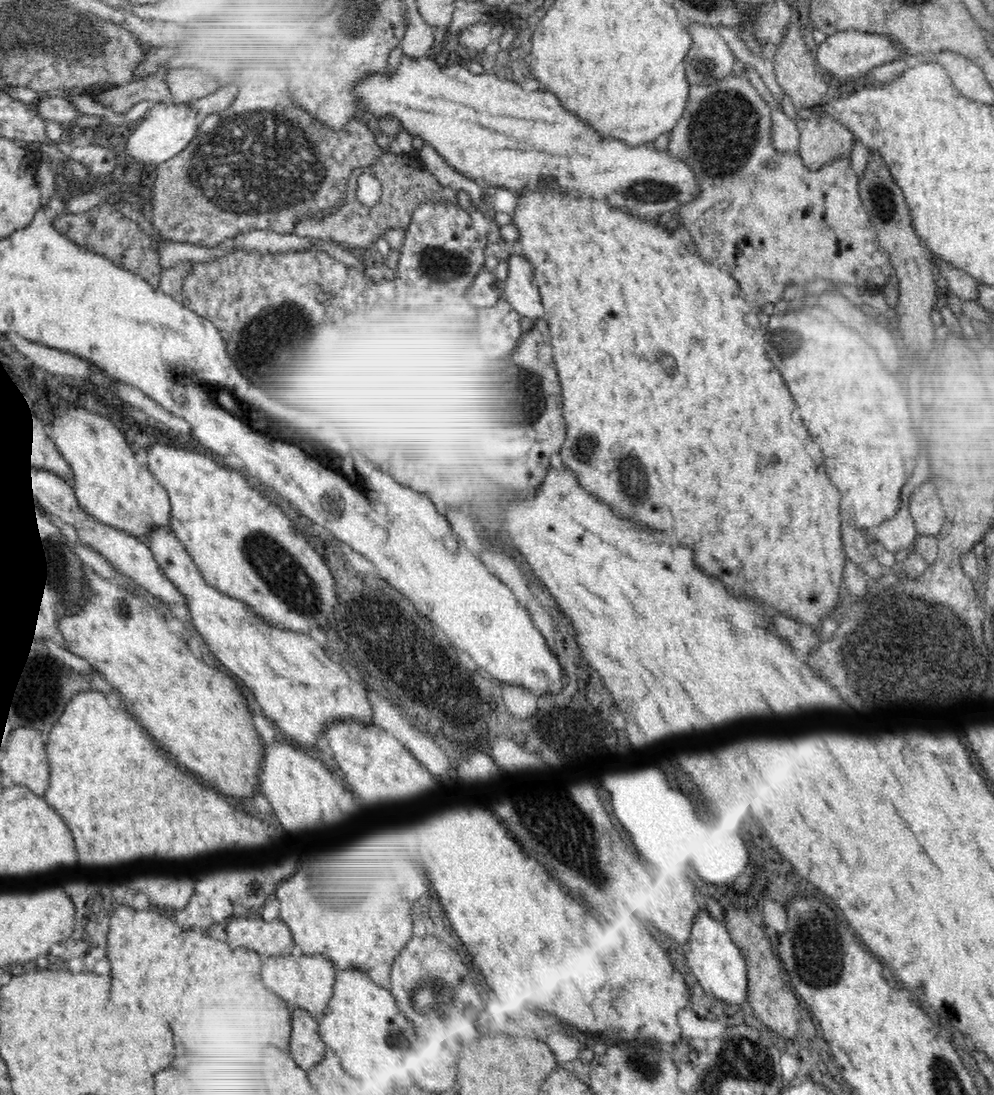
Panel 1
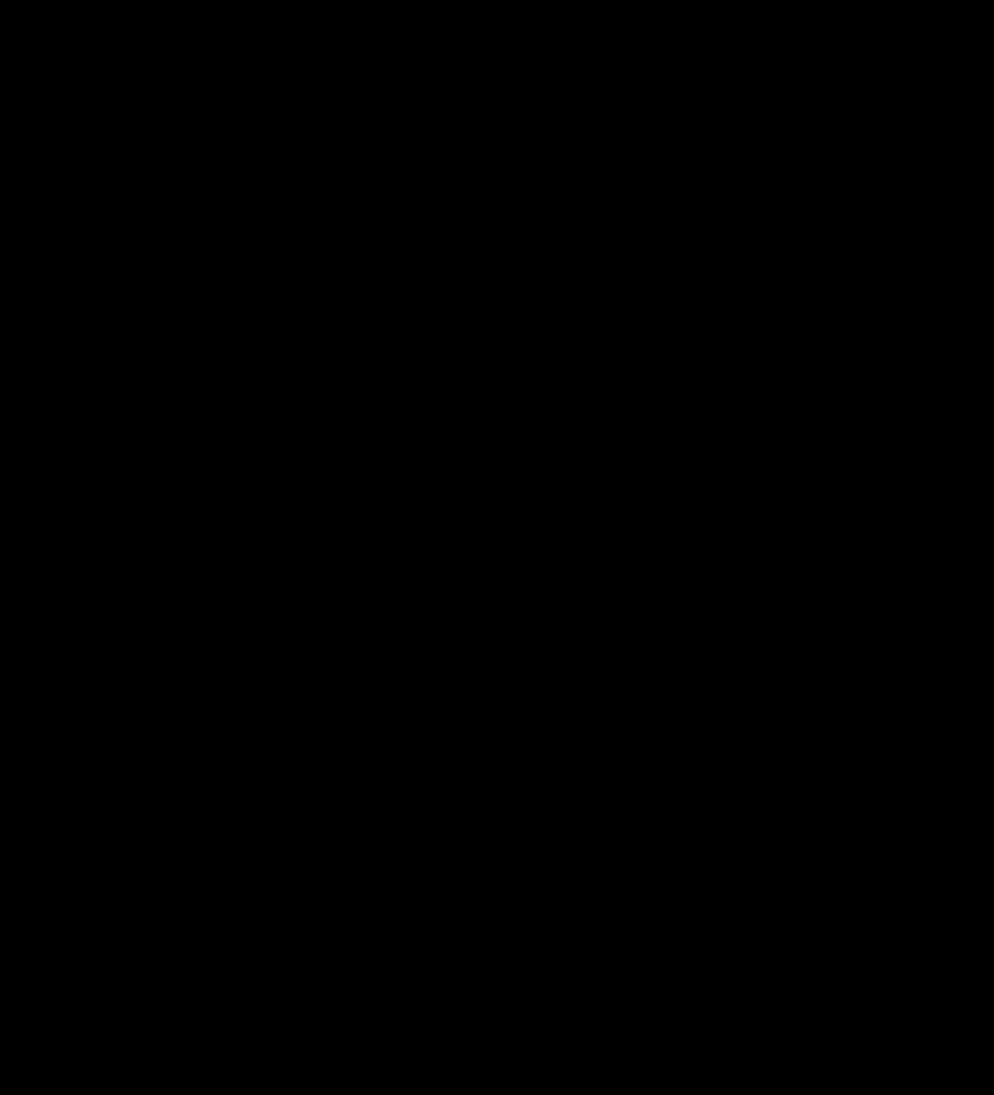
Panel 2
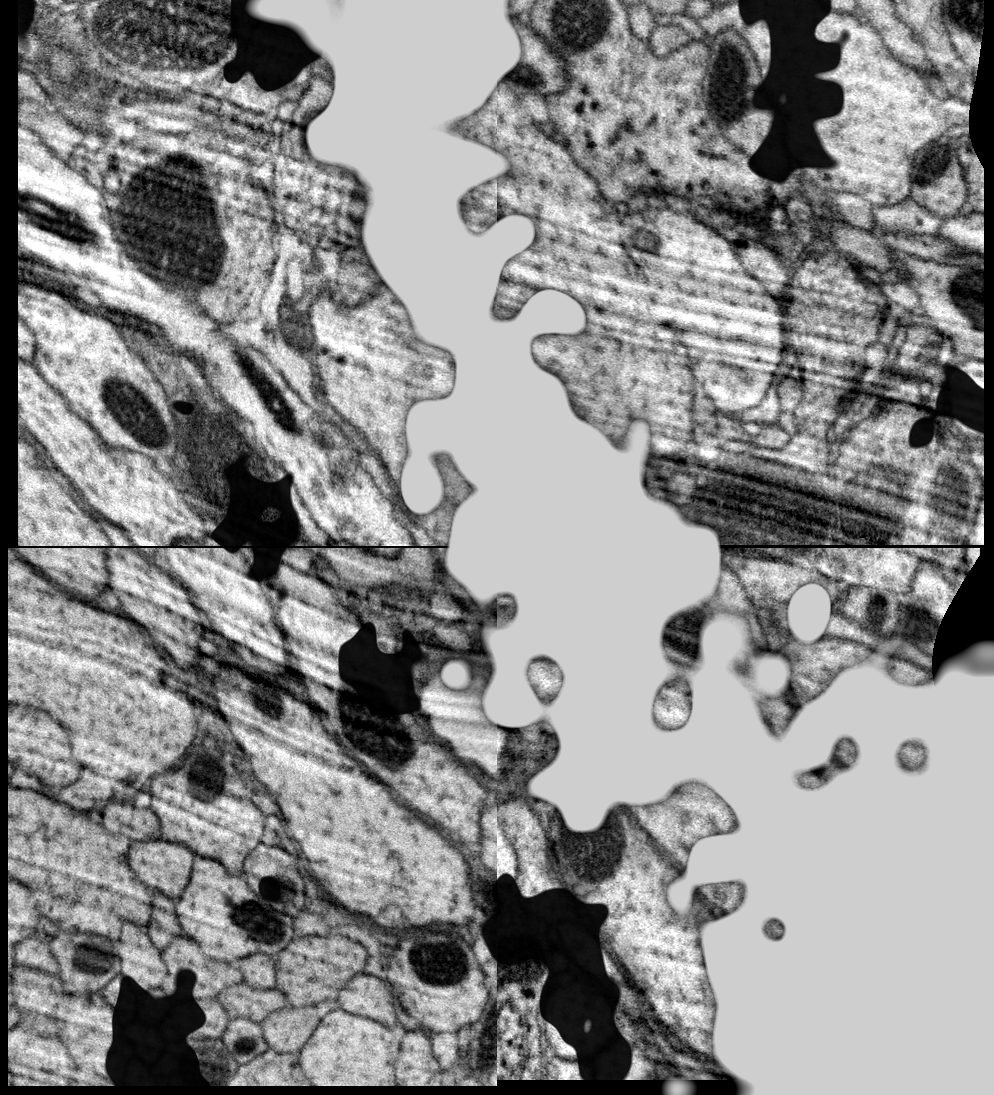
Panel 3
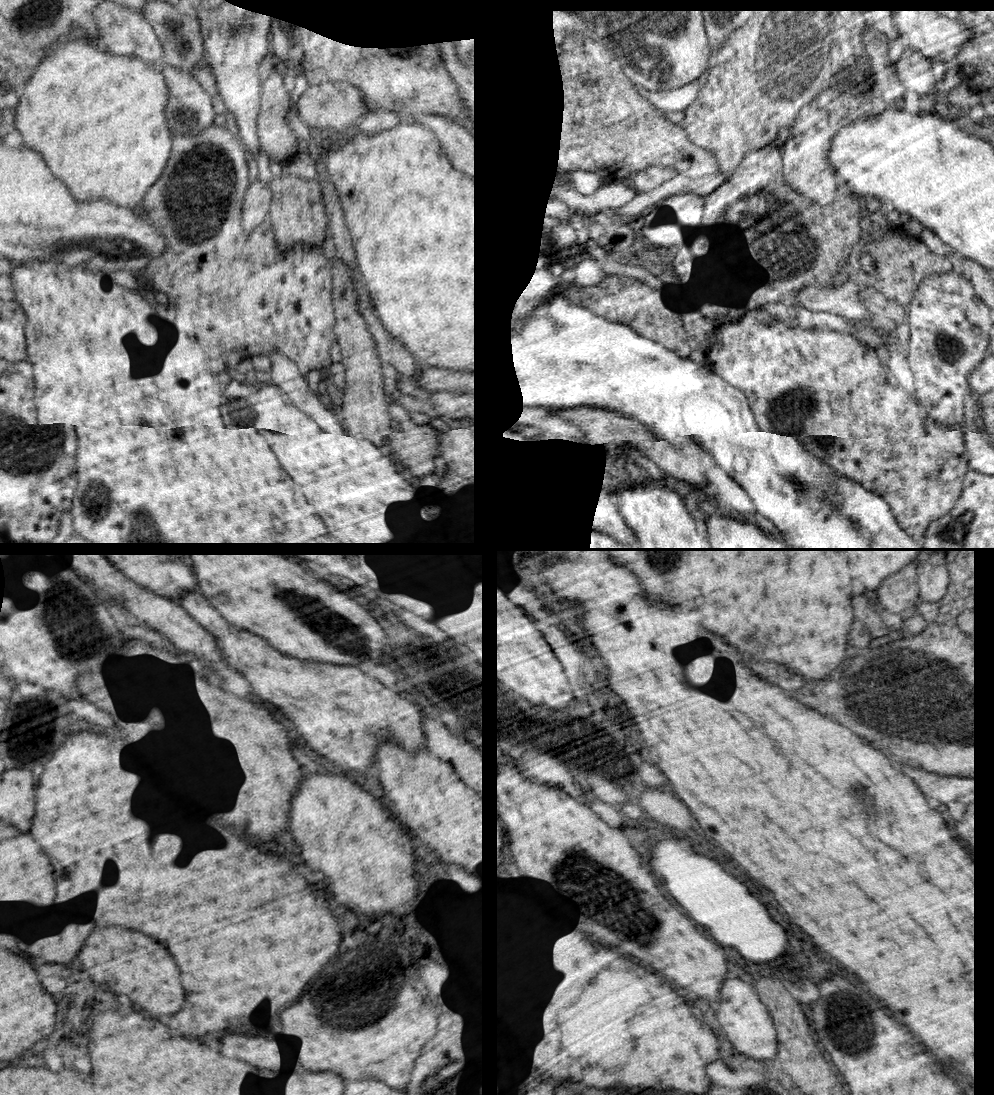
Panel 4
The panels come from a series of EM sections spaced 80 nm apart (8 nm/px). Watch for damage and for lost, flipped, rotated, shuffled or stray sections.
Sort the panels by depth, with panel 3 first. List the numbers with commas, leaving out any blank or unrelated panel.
3, 1, 4

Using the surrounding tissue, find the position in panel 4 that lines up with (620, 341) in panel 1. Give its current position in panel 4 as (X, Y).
(101, 394)

